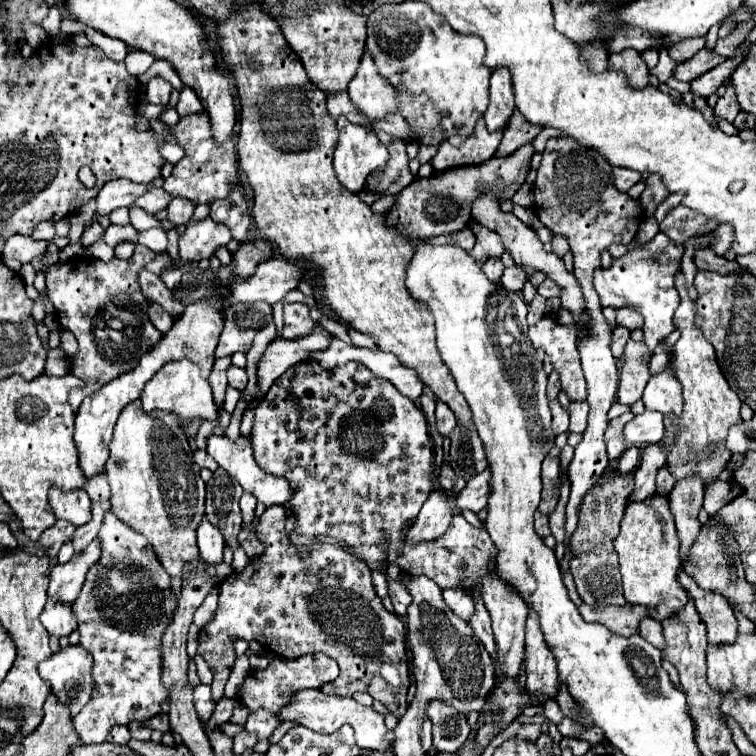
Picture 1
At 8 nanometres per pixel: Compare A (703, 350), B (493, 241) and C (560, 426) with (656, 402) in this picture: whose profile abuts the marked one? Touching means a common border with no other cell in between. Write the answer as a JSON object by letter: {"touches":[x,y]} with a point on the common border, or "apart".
{"A":{"touches":[680,392]},"B":"apart","C":"apart"}

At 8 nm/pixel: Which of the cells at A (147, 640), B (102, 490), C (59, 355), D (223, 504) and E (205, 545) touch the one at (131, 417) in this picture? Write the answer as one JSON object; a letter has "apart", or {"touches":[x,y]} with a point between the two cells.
{"A":{"touches":[144,538]},"B":{"touches":[108,484]},"C":"apart","D":{"touches":[204,501]},"E":{"touches":[196,540]}}

